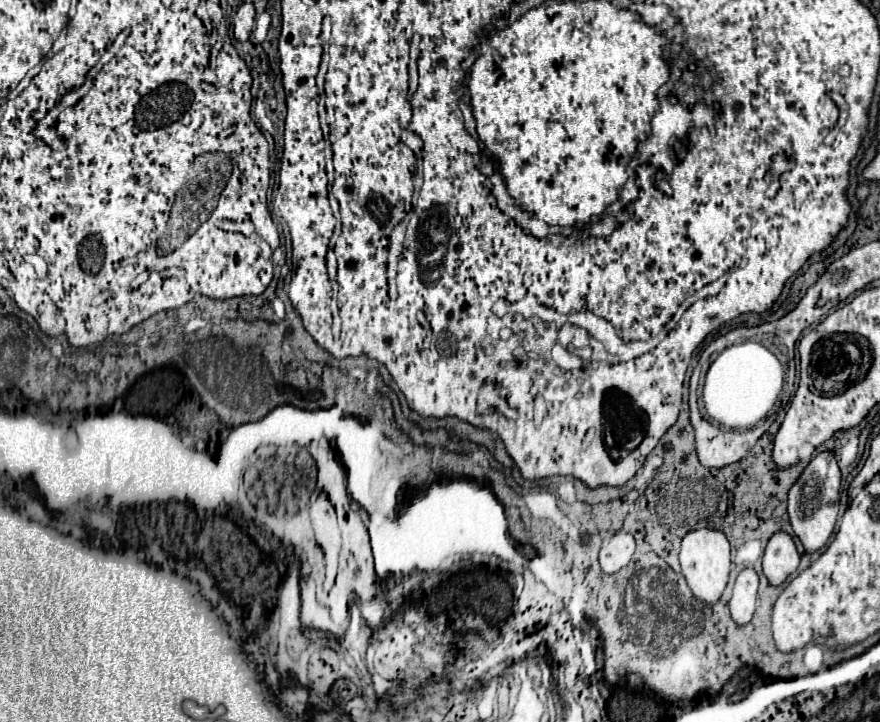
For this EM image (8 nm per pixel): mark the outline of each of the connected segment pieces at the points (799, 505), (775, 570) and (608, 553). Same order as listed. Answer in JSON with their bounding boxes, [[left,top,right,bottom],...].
[[788,451,840,553],[764,531,800,585],[600,531,636,575]]

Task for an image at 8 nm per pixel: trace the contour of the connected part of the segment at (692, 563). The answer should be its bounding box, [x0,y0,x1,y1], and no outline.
[680,527,730,605]

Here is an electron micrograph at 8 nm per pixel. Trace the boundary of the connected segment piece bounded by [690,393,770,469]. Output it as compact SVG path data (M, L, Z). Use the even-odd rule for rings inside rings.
M692 393L690 399L690 423L696 433L696 451L698 459L704 467L720 469L732 463L738 463L746 457L746 453L754 447L758 437L768 429L770 419L760 423L756 429L734 431L722 429L710 421L706 421L696 405L696 397Z

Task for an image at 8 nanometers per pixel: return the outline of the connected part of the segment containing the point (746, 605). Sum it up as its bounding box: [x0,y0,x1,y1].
[730,569,758,625]

